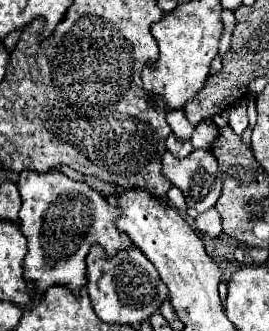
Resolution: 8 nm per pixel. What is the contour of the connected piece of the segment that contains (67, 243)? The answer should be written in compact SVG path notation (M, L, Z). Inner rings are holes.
M23 169L17 185L23 201L19 209L19 229L27 239L27 257L23 261L25 281L33 283L37 295L43 295L53 285L67 287L73 295L79 295L79 289L87 285L85 257L93 243L99 243L107 257L131 249L131 239L115 225L119 209L109 205L109 201L87 183L77 183L57 169L47 173Z

